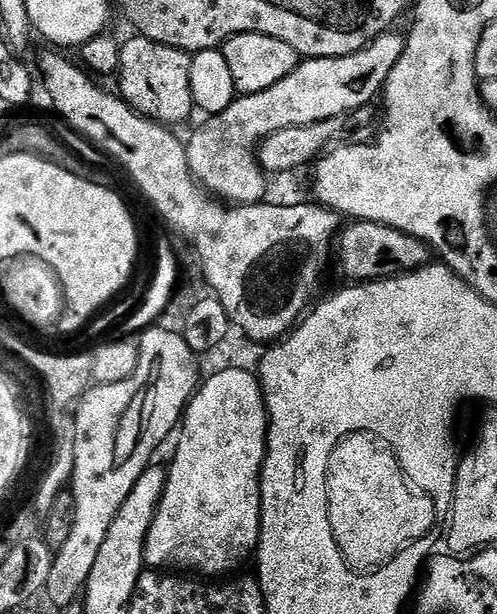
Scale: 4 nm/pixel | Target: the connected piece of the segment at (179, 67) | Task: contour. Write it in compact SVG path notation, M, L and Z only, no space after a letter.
M132 37L125 39L121 45L121 69L119 80L121 88L119 94L130 107L139 115L144 115L147 119L152 119L154 123L162 125L174 125L181 123L189 114L194 114L195 104L193 102L193 73L190 67L191 55L188 51L180 51L171 45L156 43L150 39Z

